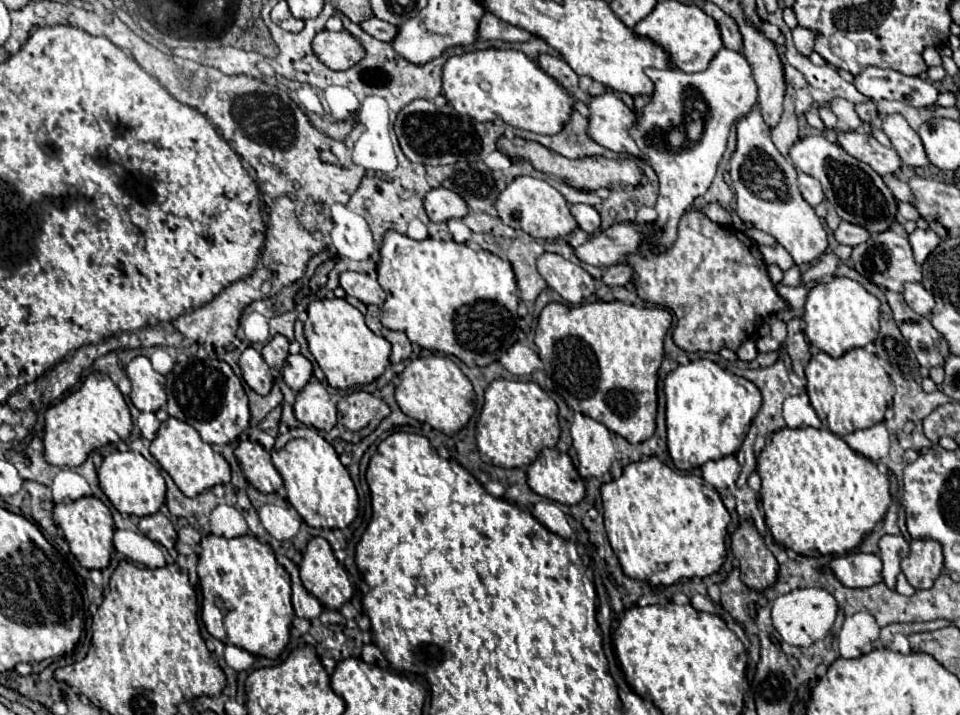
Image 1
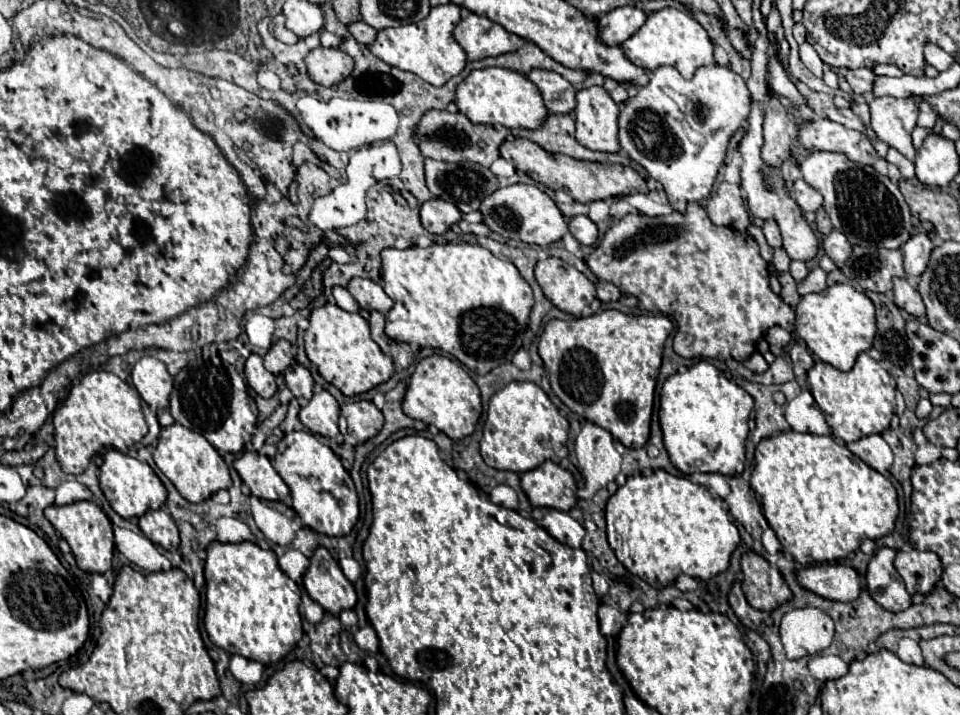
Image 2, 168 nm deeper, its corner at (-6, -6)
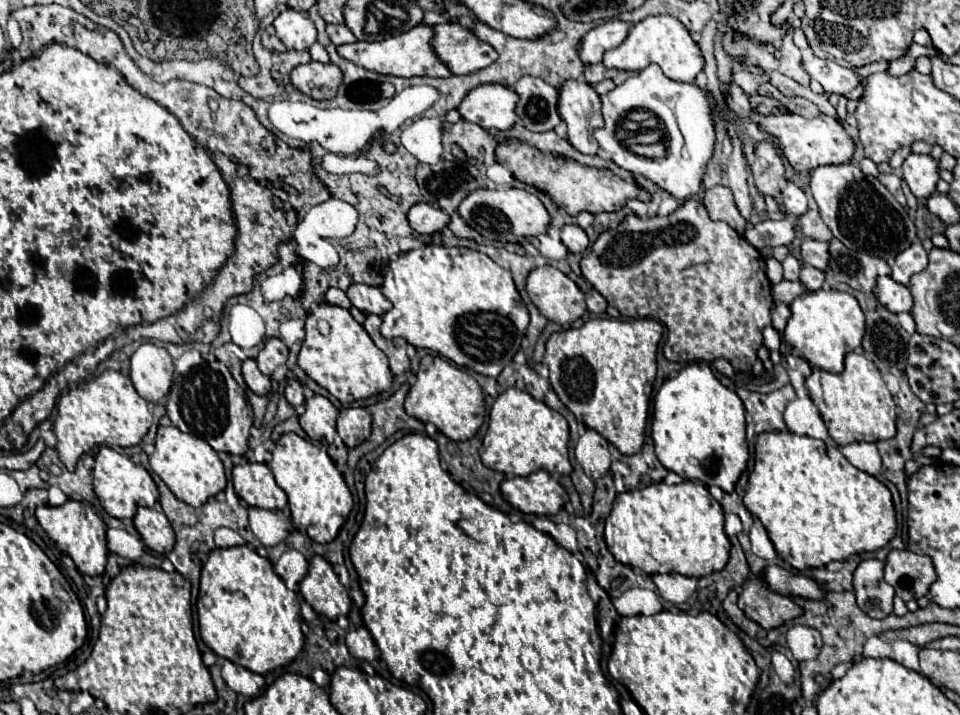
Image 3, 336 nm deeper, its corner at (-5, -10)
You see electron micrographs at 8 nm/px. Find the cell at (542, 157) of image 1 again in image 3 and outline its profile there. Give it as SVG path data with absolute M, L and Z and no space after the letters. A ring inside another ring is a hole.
M508 139L506 143L499 143L496 158L518 181L534 185L546 195L550 195L554 203L568 215L578 215L580 211L588 211L592 215L602 211L620 211L628 199L634 199L640 193L638 185L626 183L608 169L594 169L580 165L568 157L554 157L542 153L536 147L530 147L528 143L522 143L518 139Z

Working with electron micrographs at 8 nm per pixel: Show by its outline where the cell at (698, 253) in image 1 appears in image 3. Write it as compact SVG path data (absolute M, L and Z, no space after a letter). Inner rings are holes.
M686 199L682 203L682 207L678 207L672 215L666 217L636 217L630 215L628 217L628 225L620 223L618 229L608 229L602 231L600 237L596 239L596 243L592 245L592 251L580 261L580 271L586 277L586 281L608 301L608 305L616 307L620 311L622 317L652 317L656 321L660 321L666 329L668 329L668 339L664 345L664 357L668 361L678 361L678 363L686 363L686 361L706 361L712 363L714 359L722 357L726 361L732 363L732 367L736 371L750 371L754 361L756 361L756 351L762 347L762 329L766 325L770 325L770 307L772 307L772 283L766 277L766 263L760 255L758 249L754 249L740 233L736 233L728 223L724 221L712 221L708 217L706 207L696 201L696 199Z

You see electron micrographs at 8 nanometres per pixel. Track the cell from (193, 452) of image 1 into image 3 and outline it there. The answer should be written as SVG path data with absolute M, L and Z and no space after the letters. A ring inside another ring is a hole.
M174 425L158 427L156 449L150 455L150 467L180 501L192 507L200 507L208 501L208 497L216 495L226 487L226 475L222 461L218 459L218 453L206 441L186 435Z

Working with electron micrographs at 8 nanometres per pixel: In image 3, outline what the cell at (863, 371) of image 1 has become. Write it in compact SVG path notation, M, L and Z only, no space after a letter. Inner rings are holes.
M848 353L844 357L842 373L828 373L824 369L814 367L812 375L806 379L806 387L810 399L818 407L828 435L836 441L836 445L844 447L854 441L878 443L882 439L892 439L896 435L896 405L886 389L886 383L878 371L878 367L864 359L864 355Z

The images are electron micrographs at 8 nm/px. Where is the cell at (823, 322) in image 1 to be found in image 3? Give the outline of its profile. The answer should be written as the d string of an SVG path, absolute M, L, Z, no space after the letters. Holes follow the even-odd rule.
M818 289L798 295L790 305L790 311L792 315L782 333L784 341L790 343L802 359L808 359L808 363L814 363L816 367L830 373L842 373L844 355L856 351L864 335L864 313L858 301L850 293Z

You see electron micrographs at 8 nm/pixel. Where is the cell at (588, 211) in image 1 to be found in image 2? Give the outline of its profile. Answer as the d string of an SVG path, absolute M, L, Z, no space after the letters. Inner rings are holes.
M575 215L569 219L569 231L579 239L581 245L595 245L599 239L597 225L587 215Z

